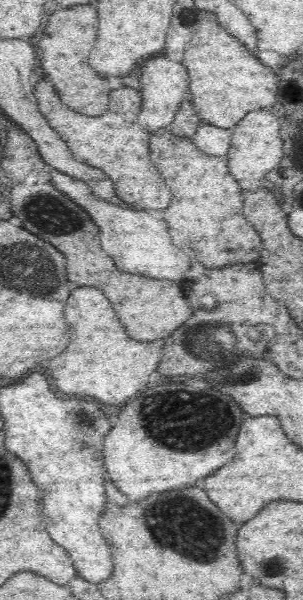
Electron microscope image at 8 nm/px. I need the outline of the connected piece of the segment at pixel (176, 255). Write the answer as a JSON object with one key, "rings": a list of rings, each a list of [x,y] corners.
{"rings":[[[49,168],[48,172],[52,184],[85,210],[98,225],[101,247],[105,253],[109,253],[107,257],[111,257],[119,269],[123,269],[125,273],[139,273],[153,279],[169,279],[175,283],[183,279],[185,271],[191,267],[191,262],[185,253],[181,253],[173,245],[167,233],[167,223],[163,219],[155,219],[147,211],[133,211],[133,209],[117,207],[97,197],[89,184],[84,181],[56,169]]]}

